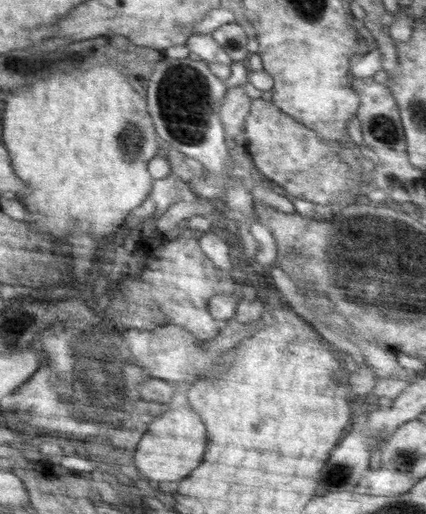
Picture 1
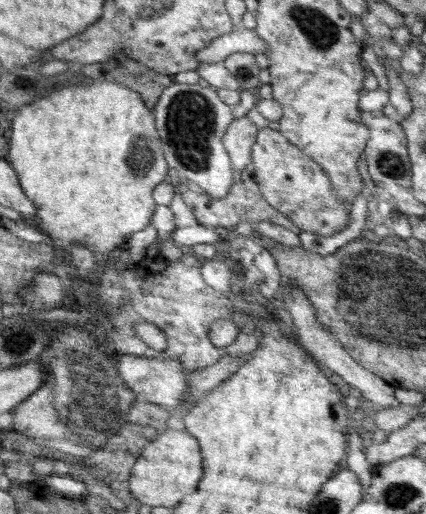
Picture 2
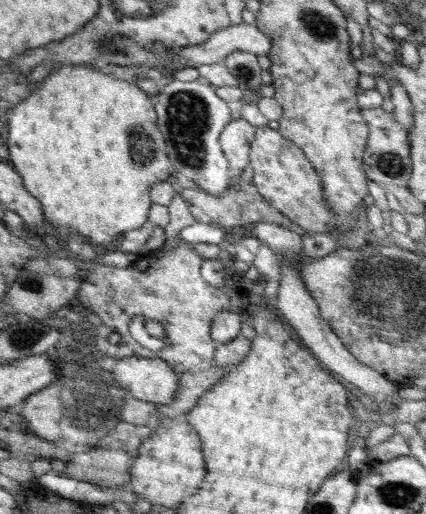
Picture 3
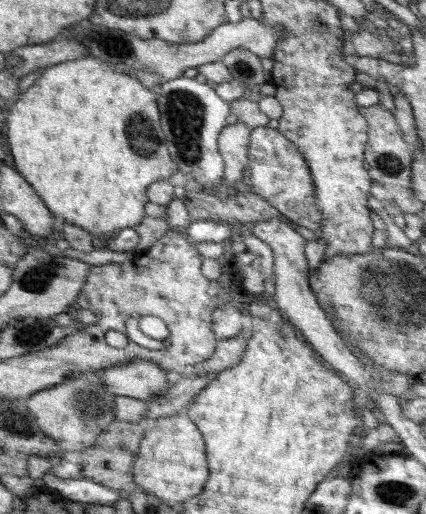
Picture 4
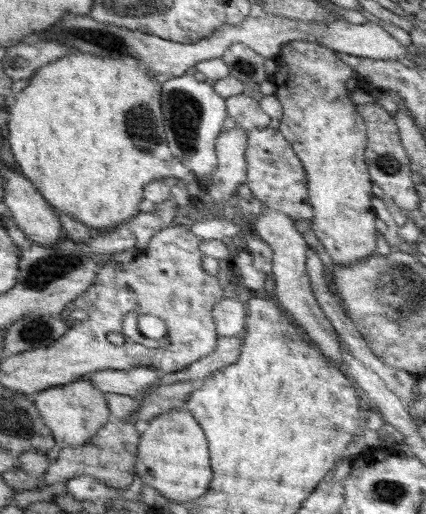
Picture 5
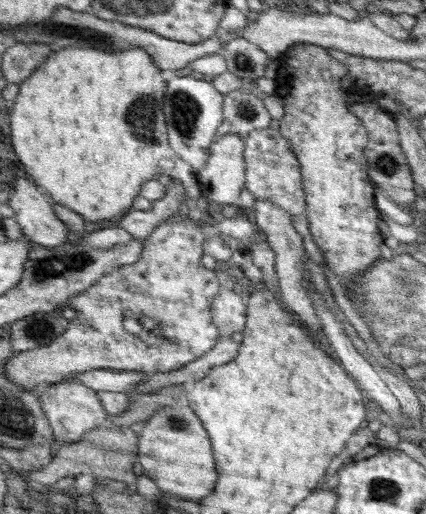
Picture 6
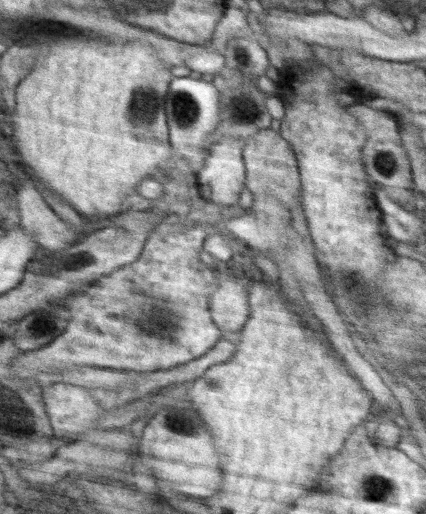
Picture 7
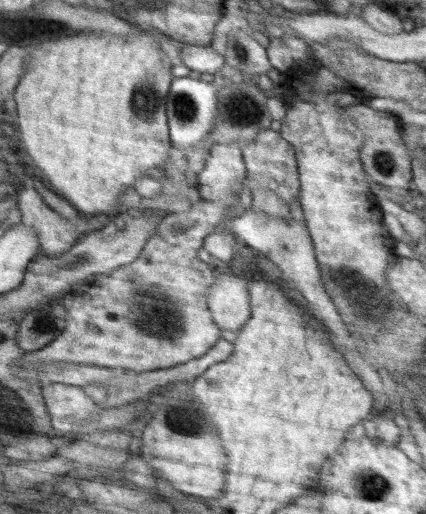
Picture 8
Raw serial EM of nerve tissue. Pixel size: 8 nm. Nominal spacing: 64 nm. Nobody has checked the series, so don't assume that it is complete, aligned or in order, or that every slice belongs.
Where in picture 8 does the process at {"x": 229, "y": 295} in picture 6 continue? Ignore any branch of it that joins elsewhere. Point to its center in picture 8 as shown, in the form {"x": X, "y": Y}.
{"x": 230, "y": 301}

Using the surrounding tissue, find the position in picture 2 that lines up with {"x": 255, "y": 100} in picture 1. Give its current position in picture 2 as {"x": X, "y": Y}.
{"x": 263, "y": 130}

